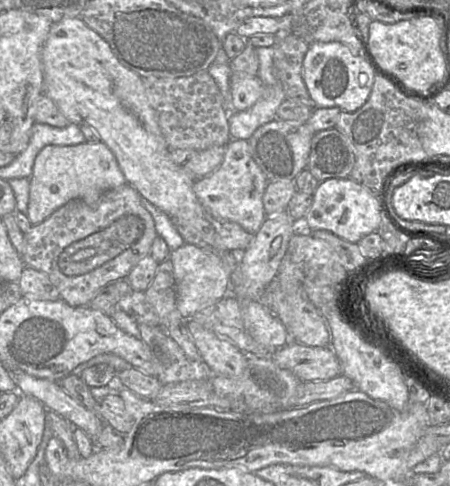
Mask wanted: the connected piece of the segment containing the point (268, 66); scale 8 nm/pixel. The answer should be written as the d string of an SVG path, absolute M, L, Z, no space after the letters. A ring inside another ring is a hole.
M257 47L255 52L259 60L257 75L265 86L264 93L252 107L228 115L231 139L248 141L257 128L276 118L278 107L286 99L281 83L273 75L273 47Z

